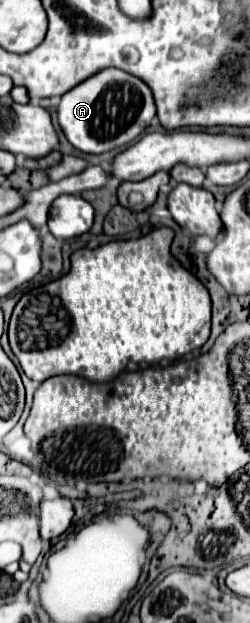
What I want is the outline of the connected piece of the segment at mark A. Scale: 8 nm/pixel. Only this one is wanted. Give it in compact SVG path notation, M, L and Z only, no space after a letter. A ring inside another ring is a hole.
M105 69L93 79L79 83L61 97L57 121L67 141L83 153L105 153L135 141L155 117L155 103L149 87L121 69Z

